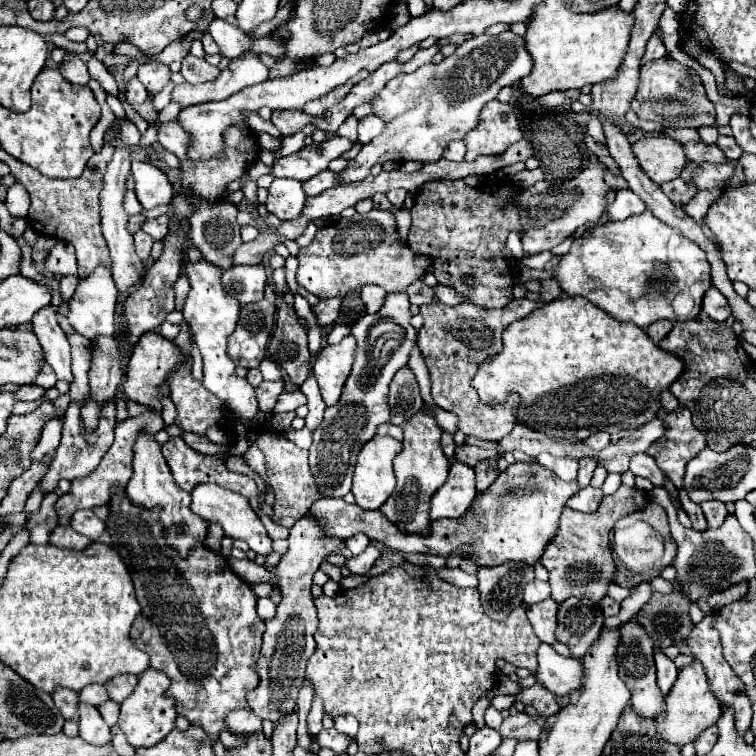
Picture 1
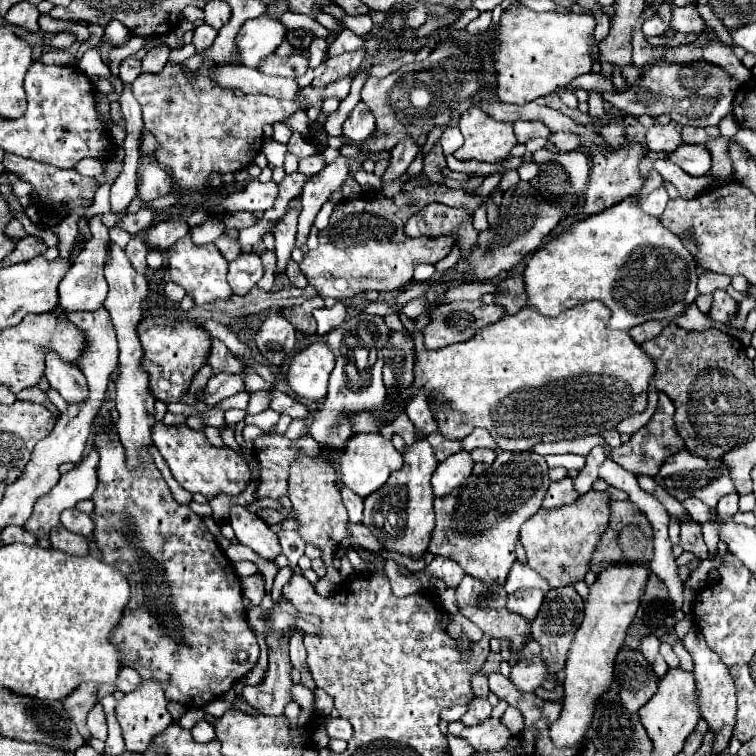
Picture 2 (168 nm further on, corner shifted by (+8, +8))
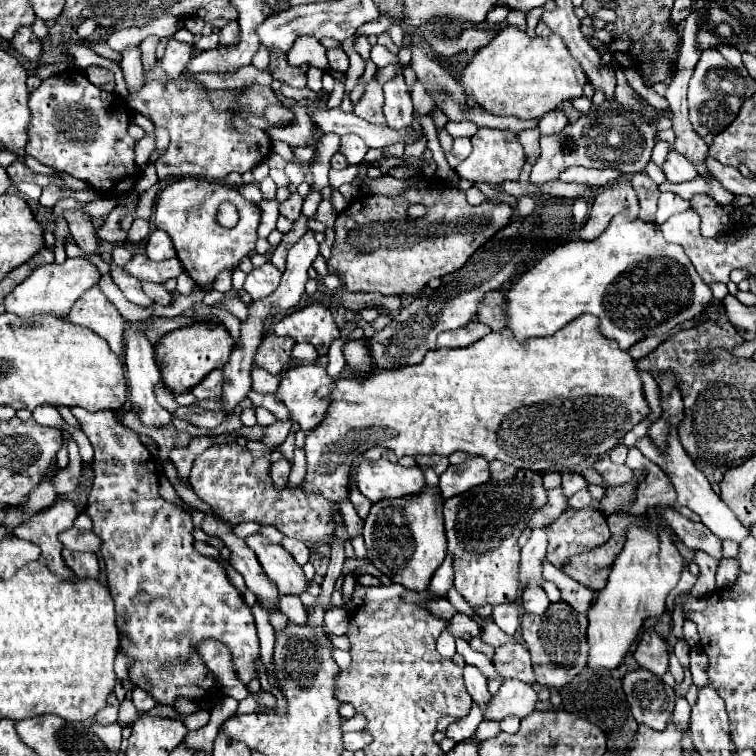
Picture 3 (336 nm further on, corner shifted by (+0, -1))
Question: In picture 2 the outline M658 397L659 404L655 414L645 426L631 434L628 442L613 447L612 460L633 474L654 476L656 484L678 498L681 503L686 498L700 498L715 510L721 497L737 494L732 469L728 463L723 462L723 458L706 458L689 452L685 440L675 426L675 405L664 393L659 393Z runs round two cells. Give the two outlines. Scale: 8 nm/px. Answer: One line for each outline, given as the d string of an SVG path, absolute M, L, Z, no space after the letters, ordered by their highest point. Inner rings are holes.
M659 393L658 397L659 404L657 404L655 414L651 416L649 422L642 428L639 428L637 432L631 434L628 442L613 447L612 460L623 466L626 471L629 470L629 472L636 475L656 476L669 456L676 454L677 451L683 450L686 447L685 440L679 435L679 431L675 426L675 405L664 393Z
M687 447L669 456L654 478L656 478L656 484L663 487L671 496L678 498L681 503L686 498L700 498L712 510L715 510L721 497L737 494L732 478L732 469L730 469L728 463L723 462L723 458L714 459L697 456L697 454L689 452Z

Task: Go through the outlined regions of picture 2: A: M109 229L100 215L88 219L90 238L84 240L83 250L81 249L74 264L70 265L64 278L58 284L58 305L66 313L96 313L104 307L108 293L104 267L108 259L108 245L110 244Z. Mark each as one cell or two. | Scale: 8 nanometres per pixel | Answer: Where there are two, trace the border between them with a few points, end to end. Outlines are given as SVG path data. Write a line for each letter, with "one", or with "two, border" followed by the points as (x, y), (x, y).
A: one

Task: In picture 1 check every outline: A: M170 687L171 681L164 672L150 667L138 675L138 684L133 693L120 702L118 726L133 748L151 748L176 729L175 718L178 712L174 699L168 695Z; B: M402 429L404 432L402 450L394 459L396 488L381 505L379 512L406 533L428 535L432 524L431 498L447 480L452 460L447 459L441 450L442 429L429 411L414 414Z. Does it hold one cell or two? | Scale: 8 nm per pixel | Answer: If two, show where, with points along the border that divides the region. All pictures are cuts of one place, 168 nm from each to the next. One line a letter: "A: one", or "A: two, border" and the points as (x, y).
A: one
B: one

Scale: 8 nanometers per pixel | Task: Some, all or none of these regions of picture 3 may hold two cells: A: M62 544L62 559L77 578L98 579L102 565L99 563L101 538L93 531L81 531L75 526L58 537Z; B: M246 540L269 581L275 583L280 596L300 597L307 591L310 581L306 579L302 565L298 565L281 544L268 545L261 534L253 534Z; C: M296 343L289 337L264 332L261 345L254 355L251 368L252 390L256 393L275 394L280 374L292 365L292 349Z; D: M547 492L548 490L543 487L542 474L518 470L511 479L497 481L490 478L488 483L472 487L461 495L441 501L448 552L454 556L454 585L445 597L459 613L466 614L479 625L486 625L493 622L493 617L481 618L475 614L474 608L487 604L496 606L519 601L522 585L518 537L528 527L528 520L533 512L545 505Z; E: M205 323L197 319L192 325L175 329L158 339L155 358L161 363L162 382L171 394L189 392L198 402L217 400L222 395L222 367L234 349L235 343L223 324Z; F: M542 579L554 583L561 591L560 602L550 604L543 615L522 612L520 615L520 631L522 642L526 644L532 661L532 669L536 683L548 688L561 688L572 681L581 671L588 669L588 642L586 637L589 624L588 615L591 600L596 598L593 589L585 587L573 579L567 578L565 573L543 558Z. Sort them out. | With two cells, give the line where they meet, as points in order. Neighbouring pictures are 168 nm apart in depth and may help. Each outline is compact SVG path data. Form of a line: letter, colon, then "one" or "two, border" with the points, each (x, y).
A: two, border (64, 548), (67, 547), (70, 550), (95, 552), (98, 554)
B: one
C: two, border (254, 366), (259, 366), (271, 374), (279, 376)
D: two, border (454, 585), (457, 592), (473, 608)
E: two, border (221, 369), (216, 368), (212, 370), (190, 389)
F: two, border (560, 602), (563, 601), (585, 613)

